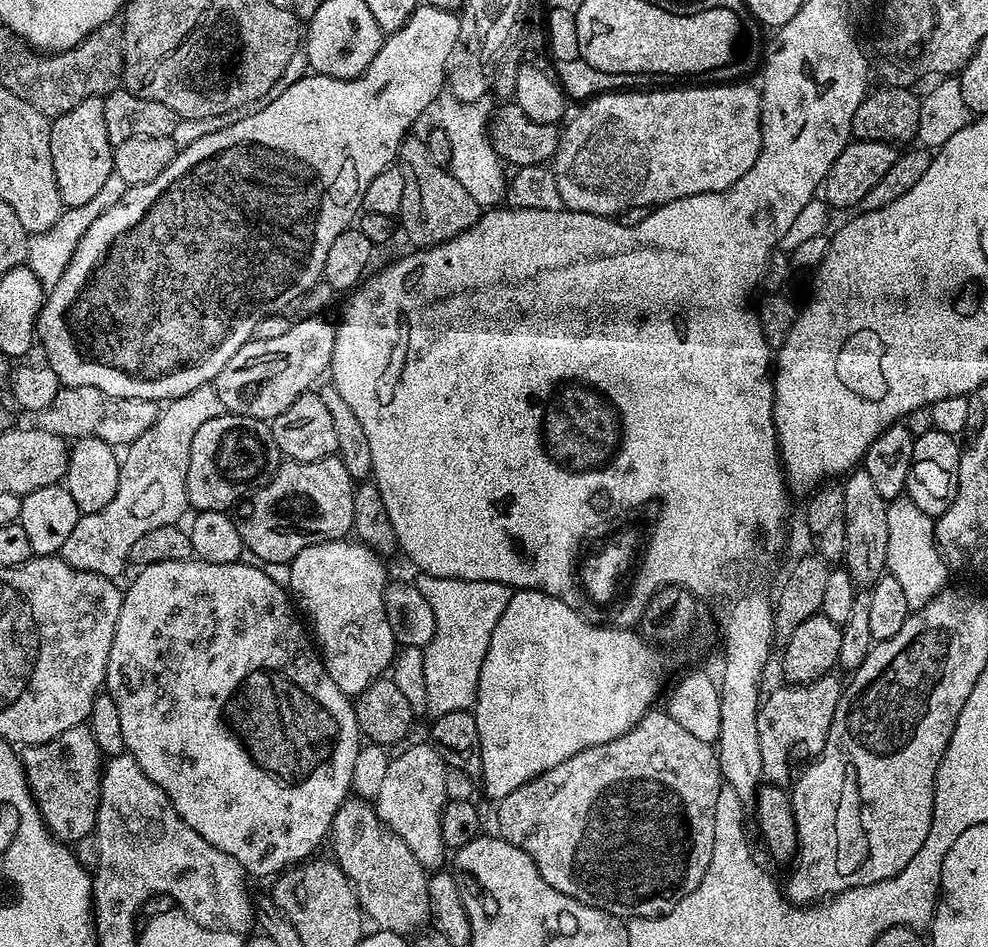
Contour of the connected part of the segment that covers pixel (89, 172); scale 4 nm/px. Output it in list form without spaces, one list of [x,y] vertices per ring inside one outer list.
[[[95,96],[78,102],[78,106],[74,106],[74,110],[66,110],[66,114],[55,117],[51,121],[51,126],[50,158],[54,162],[54,178],[58,182],[58,194],[62,198],[65,209],[83,206],[102,186],[106,186],[106,178],[110,178],[110,174],[114,171],[112,167],[114,146],[106,134],[104,97]]]

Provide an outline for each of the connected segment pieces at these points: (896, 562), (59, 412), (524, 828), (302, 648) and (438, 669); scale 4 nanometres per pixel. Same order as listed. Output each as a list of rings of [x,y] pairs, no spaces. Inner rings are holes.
[[[907,494],[891,501],[886,510],[886,562],[887,575],[898,578],[909,610],[926,606],[946,587],[946,565],[936,547],[936,520],[930,514],[922,514]]]
[[[61,387],[54,402],[50,402],[46,410],[38,413],[38,427],[50,434],[58,434],[69,442],[96,436],[102,442],[113,446],[127,446],[133,444],[142,434],[146,434],[150,426],[154,426],[161,411],[161,405],[155,400],[114,398],[110,394],[102,394],[102,390],[90,387]]]
[[[650,710],[642,717],[634,727],[626,734],[606,742],[602,746],[594,746],[566,758],[566,762],[558,762],[550,770],[546,770],[541,776],[536,776],[530,782],[518,786],[514,794],[506,794],[496,805],[496,824],[500,839],[518,846],[538,866],[538,874],[554,886],[562,894],[582,902],[586,906],[601,908],[603,912],[608,912],[611,916],[621,918],[654,918],[655,916],[665,916],[686,894],[698,890],[698,882],[706,874],[706,866],[710,866],[710,854],[714,854],[714,806],[718,802],[718,790],[722,786],[720,774],[720,763],[716,757],[716,750],[713,745],[701,742],[690,734],[690,730],[685,730],[670,718],[666,710]]]
[[[193,558],[182,562],[158,562],[154,566],[139,569],[135,573],[137,576],[133,578],[132,585],[123,589],[124,601],[122,602],[122,610],[118,614],[118,626],[114,626],[114,642],[110,646],[110,658],[106,666],[104,682],[106,692],[112,695],[112,704],[116,707],[116,716],[120,719],[120,736],[124,739],[125,746],[128,747],[125,748],[127,755],[132,756],[134,762],[138,762],[138,766],[142,766],[142,774],[146,774],[146,778],[150,778],[150,782],[154,782],[154,786],[161,788],[166,794],[166,798],[170,798],[170,802],[174,806],[174,810],[178,810],[182,822],[186,822],[186,826],[190,826],[190,830],[198,830],[198,834],[202,834],[202,838],[206,838],[206,842],[210,842],[210,846],[222,850],[222,854],[230,854],[230,858],[237,860],[244,868],[245,873],[252,875],[253,872],[256,876],[269,876],[269,878],[272,878],[283,872],[285,868],[291,868],[293,864],[309,859],[315,853],[312,851],[323,840],[325,843],[332,827],[334,814],[340,809],[340,805],[349,799],[352,775],[354,774],[354,758],[358,758],[358,750],[362,746],[362,733],[356,721],[356,710],[353,701],[345,696],[342,690],[338,690],[338,686],[334,686],[334,678],[330,678],[330,674],[324,668],[324,661],[320,659],[320,653],[310,639],[309,629],[306,627],[305,621],[298,615],[289,593],[285,591],[281,584],[274,582],[274,578],[266,578],[263,567],[257,566],[255,563],[252,563],[253,565],[244,563],[211,564],[205,560]]]
[[[417,575],[416,589],[430,602],[434,610],[436,632],[424,649],[426,666],[427,711],[441,716],[450,710],[469,711],[476,703],[478,680],[486,650],[490,646],[490,634],[502,618],[502,610],[510,602],[513,589],[498,582],[481,580],[459,580],[458,578],[438,578],[437,576]]]

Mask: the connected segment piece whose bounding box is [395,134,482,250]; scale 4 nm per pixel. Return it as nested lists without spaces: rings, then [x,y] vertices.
[[[416,134],[405,135],[403,142],[400,143],[395,163],[402,170],[402,179],[406,185],[402,194],[398,224],[402,232],[408,235],[408,240],[412,243],[411,247],[413,249],[433,248],[439,244],[444,244],[447,240],[454,239],[458,234],[470,230],[470,226],[474,226],[481,220],[480,204],[476,201],[479,199],[473,193],[467,192],[461,182],[458,182],[458,179],[452,176],[448,168],[438,166],[438,162],[432,161],[427,139],[420,137],[419,140]]]

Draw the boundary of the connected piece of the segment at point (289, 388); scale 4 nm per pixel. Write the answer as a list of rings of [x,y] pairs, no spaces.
[[[305,315],[304,320],[296,320],[292,329],[285,335],[275,339],[260,340],[253,338],[222,366],[222,370],[214,381],[214,387],[218,398],[222,398],[222,406],[225,413],[233,416],[245,416],[246,418],[258,418],[271,422],[275,416],[282,414],[290,402],[297,400],[313,387],[312,383],[320,375],[327,373],[332,366],[334,354],[334,342],[336,341],[336,324],[333,321],[323,320],[323,315]]]

